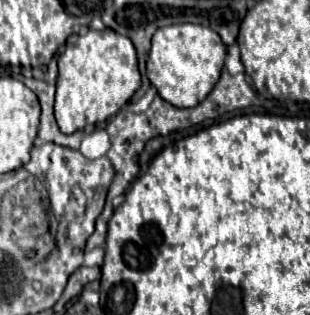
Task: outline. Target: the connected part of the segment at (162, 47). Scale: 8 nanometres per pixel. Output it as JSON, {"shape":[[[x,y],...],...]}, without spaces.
{"shape":[[[172,24],[154,32],[146,60],[146,74],[166,102],[192,108],[210,94],[216,78],[220,78],[224,60],[226,46],[214,30],[200,24]]]}

